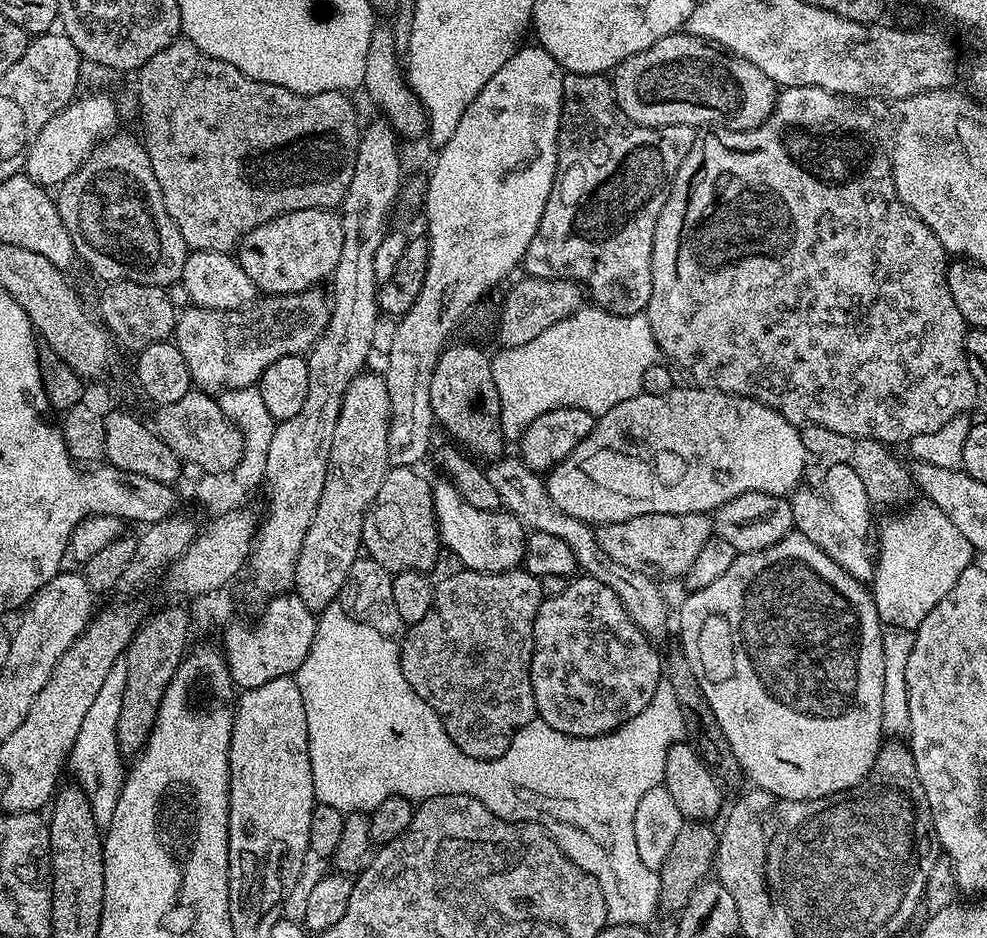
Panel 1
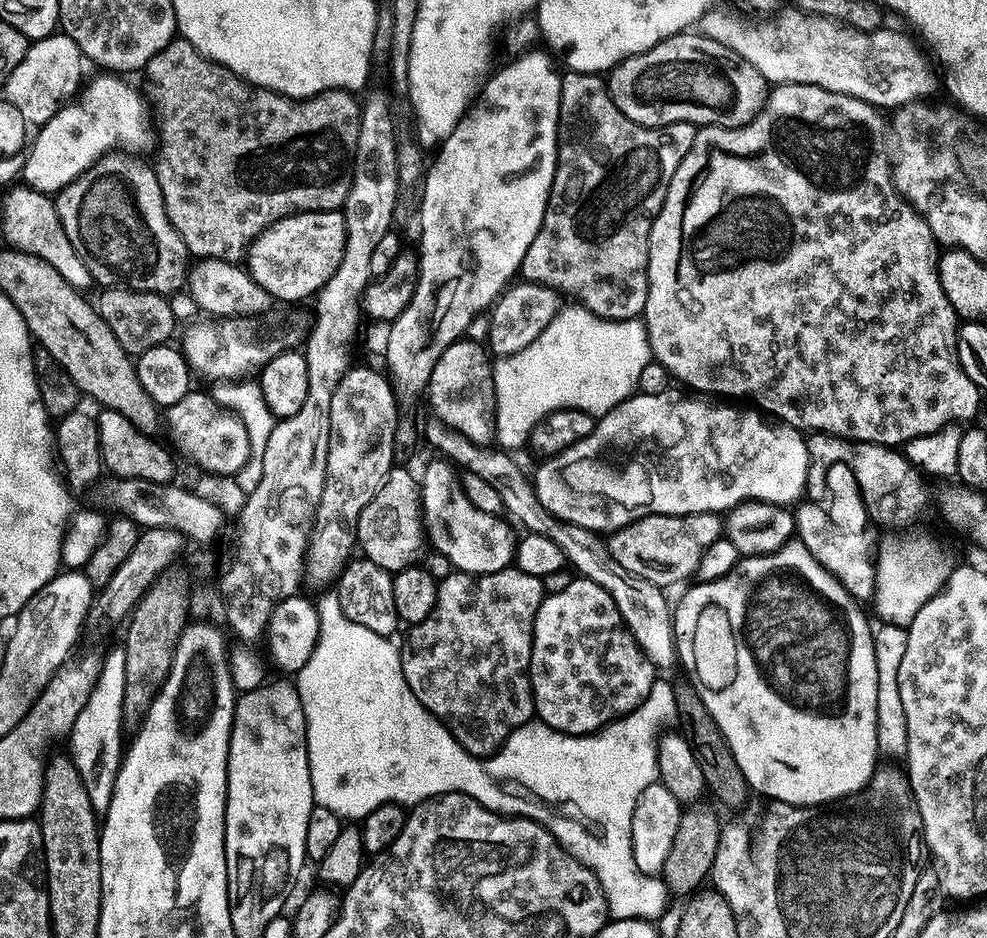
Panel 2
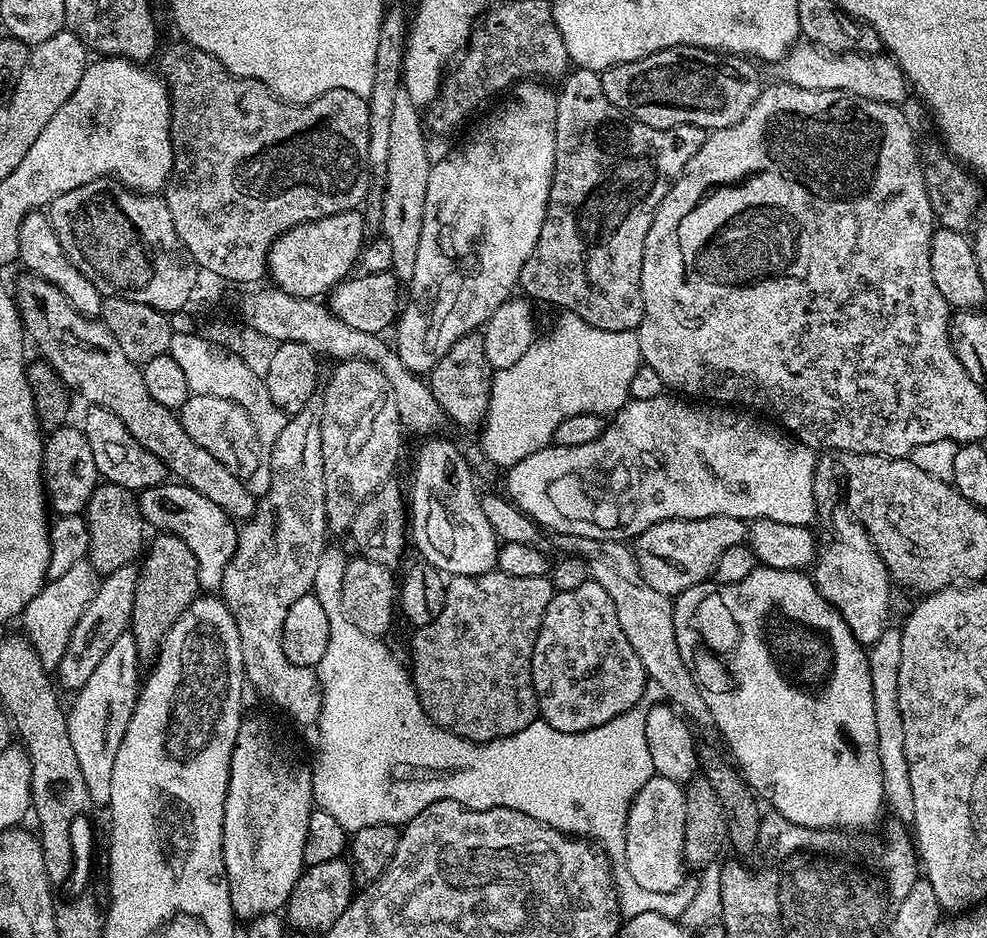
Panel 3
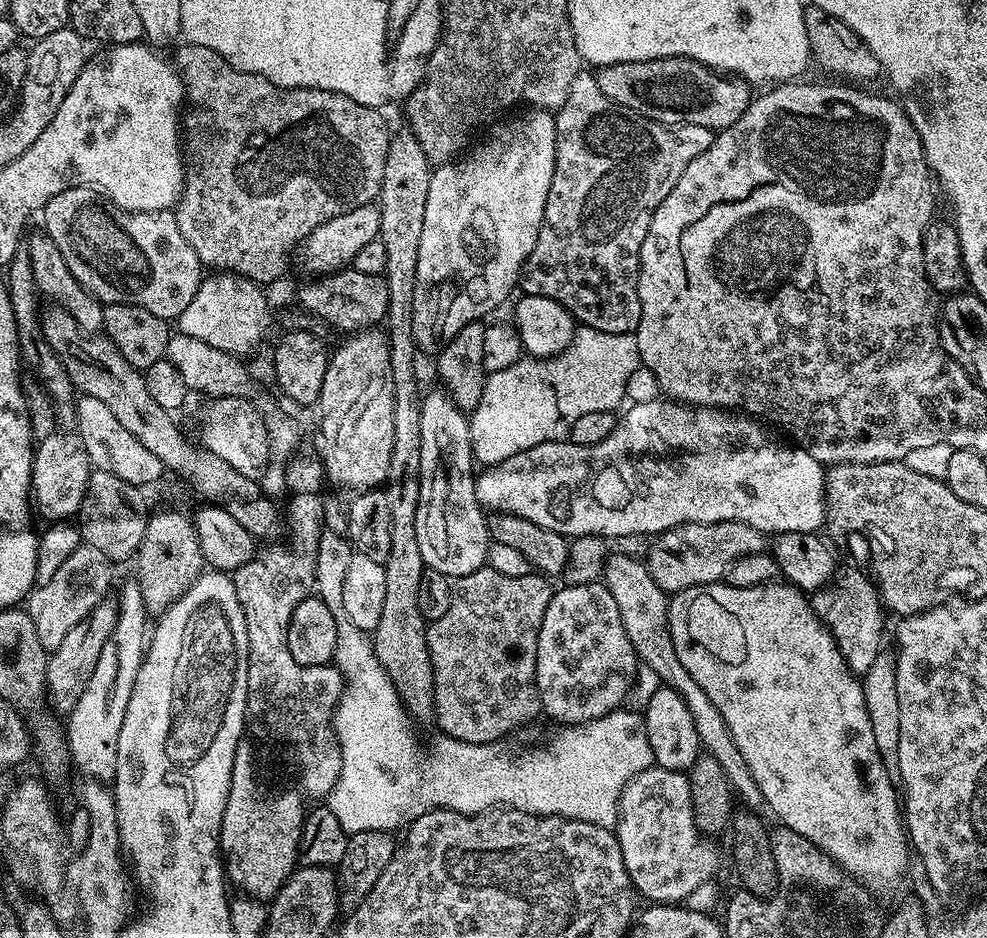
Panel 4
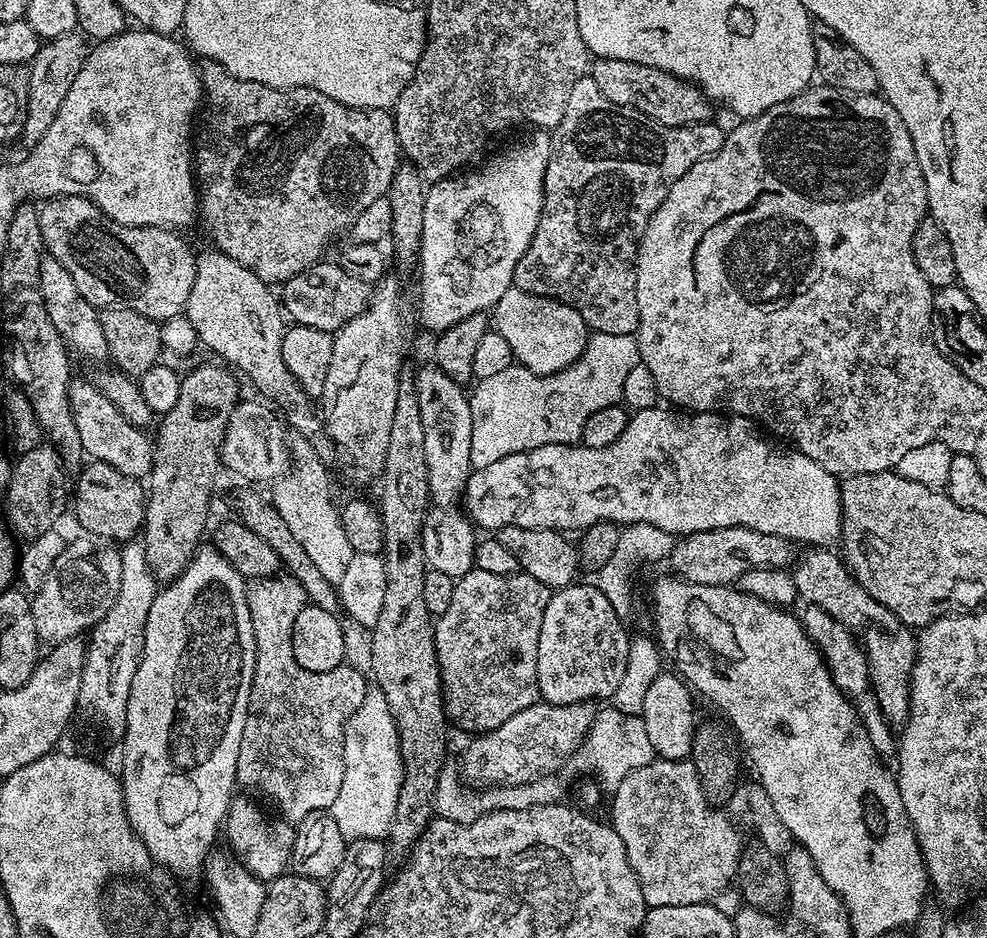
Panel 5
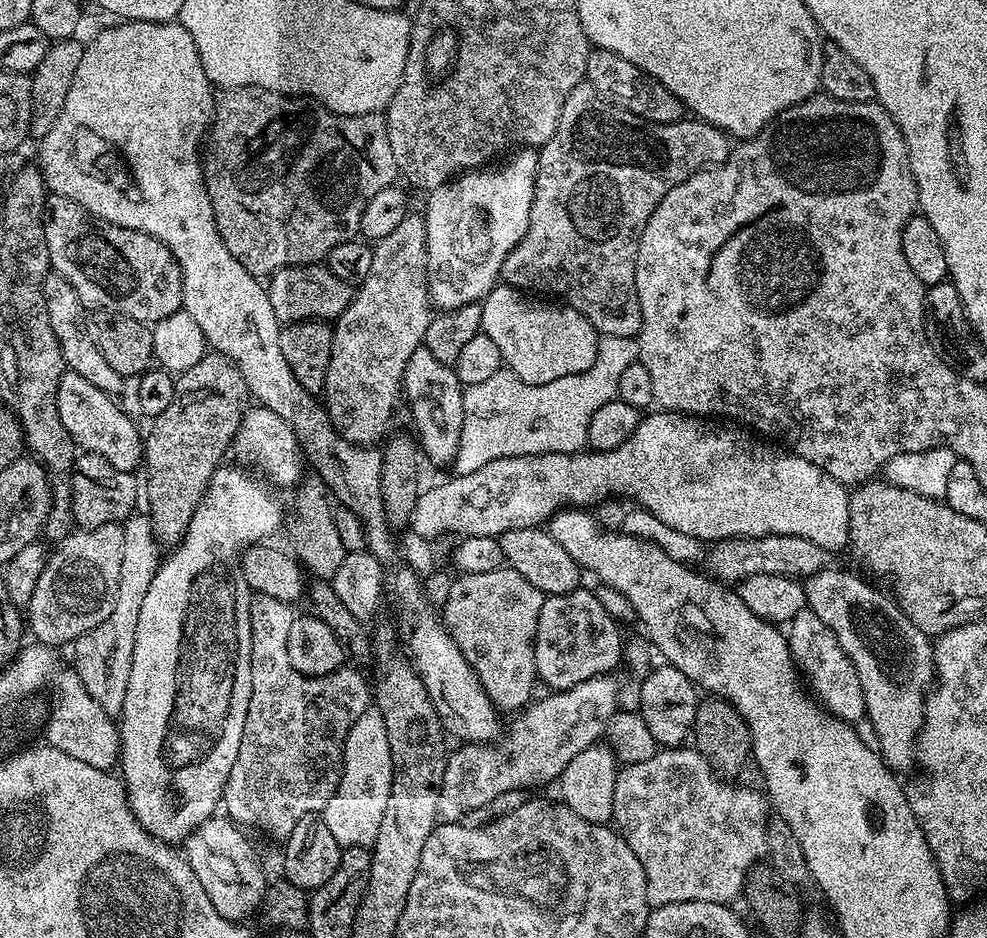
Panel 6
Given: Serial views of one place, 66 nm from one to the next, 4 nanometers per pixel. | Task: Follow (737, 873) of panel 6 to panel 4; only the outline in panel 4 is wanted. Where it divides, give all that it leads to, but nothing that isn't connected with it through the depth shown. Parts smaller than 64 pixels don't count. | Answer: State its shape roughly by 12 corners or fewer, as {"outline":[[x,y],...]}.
{"outline":[[685,773],[622,790],[614,831],[632,887],[676,904],[713,879]]}

